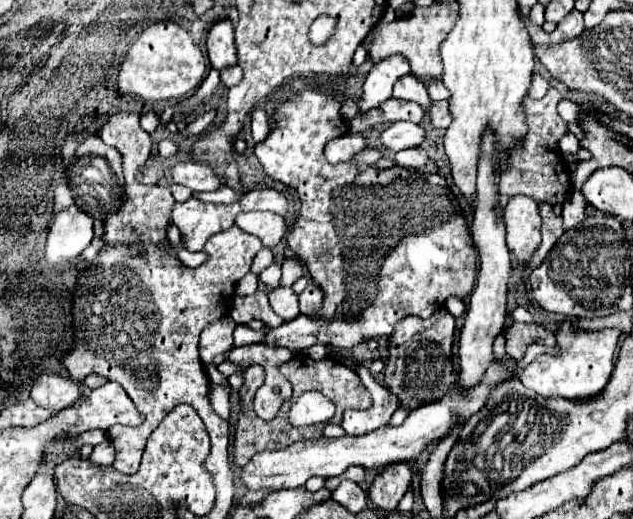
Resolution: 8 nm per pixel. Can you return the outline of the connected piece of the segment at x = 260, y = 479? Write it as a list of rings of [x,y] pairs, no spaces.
[[[531,345],[527,355],[523,357],[523,361],[513,361],[513,367],[505,365],[505,363],[497,363],[493,361],[489,365],[489,369],[483,375],[483,381],[467,391],[465,395],[451,391],[447,397],[435,401],[435,403],[427,403],[423,407],[417,407],[409,413],[409,417],[403,421],[403,425],[393,427],[393,425],[385,425],[379,427],[367,435],[361,437],[321,437],[321,439],[309,439],[309,441],[297,441],[293,445],[289,445],[287,449],[281,451],[267,451],[267,453],[257,453],[251,457],[251,461],[243,467],[241,471],[241,481],[249,491],[277,491],[277,489],[287,489],[287,487],[303,487],[307,483],[309,477],[319,475],[319,477],[335,477],[341,475],[349,465],[361,465],[367,469],[383,469],[391,463],[397,461],[413,461],[421,449],[425,449],[427,445],[431,445],[433,441],[443,439],[449,429],[453,427],[453,413],[461,415],[463,421],[467,421],[473,413],[477,413],[483,405],[485,399],[489,395],[489,389],[493,385],[497,385],[499,381],[503,381],[505,377],[509,377],[511,373],[519,373],[523,371],[537,355],[543,353],[551,353],[557,355],[559,347],[545,347],[545,345]]]

